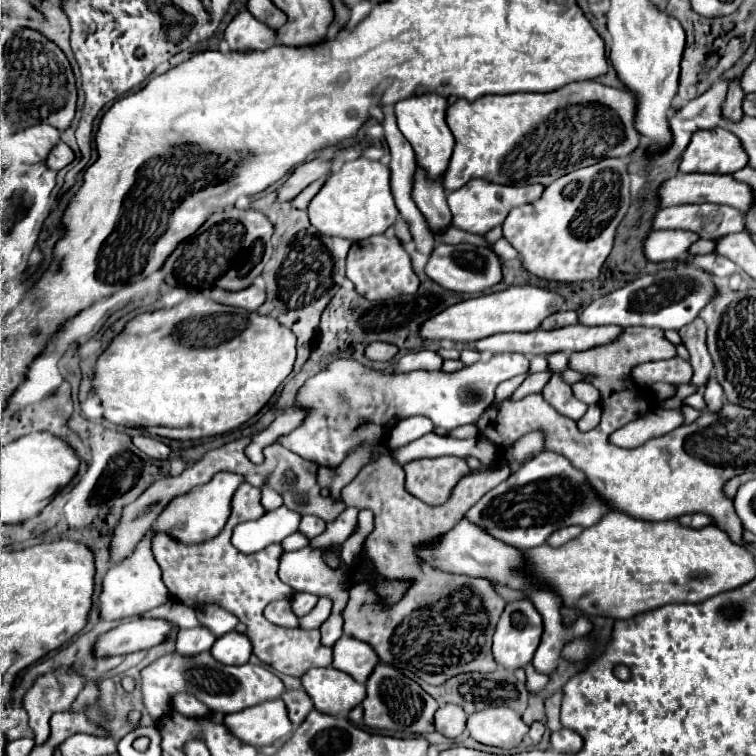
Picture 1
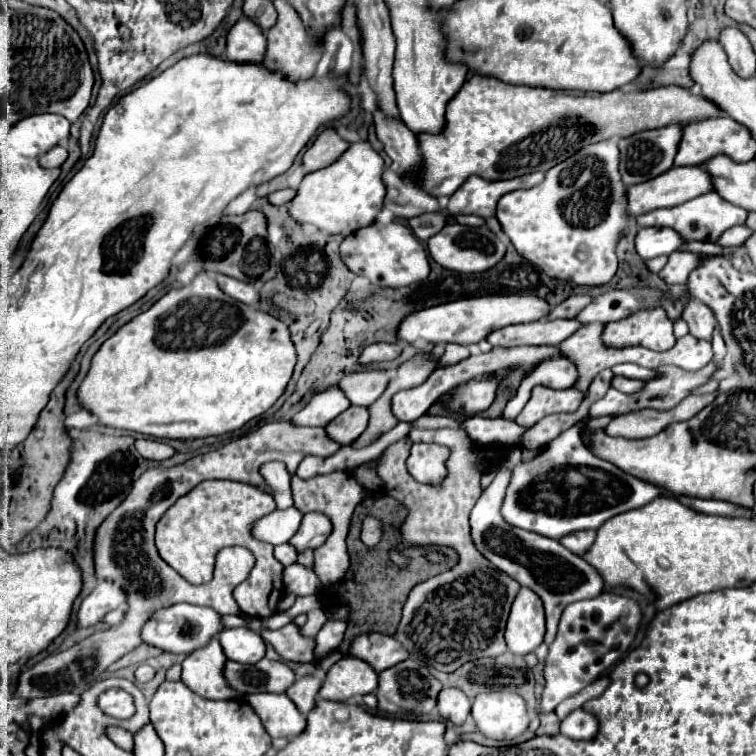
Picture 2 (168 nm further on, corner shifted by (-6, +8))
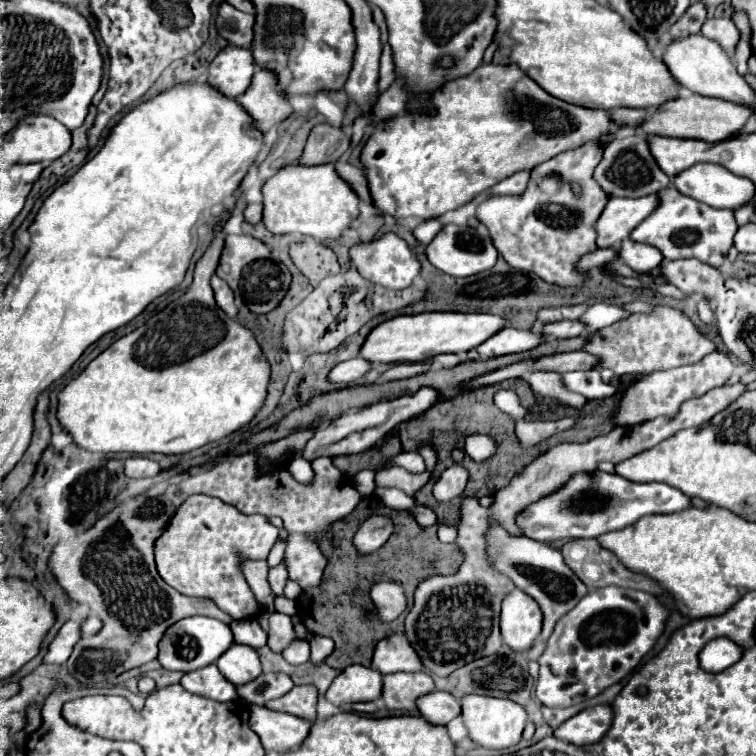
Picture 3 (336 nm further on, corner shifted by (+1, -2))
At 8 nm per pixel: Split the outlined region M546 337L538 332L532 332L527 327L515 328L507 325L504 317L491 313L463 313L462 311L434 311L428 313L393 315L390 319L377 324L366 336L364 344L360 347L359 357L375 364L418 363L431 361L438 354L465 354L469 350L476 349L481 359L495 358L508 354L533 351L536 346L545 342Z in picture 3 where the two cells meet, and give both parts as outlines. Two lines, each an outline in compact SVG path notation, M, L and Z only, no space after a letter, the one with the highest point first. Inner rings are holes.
M434 311L428 313L393 315L377 324L360 347L359 357L375 364L418 363L431 361L438 354L465 354L476 349L489 336L505 328L504 317L491 313Z
M506 325L479 344L476 350L481 359L495 358L519 352L532 352L536 346L545 342L545 339L543 334L532 332L527 327L519 329Z

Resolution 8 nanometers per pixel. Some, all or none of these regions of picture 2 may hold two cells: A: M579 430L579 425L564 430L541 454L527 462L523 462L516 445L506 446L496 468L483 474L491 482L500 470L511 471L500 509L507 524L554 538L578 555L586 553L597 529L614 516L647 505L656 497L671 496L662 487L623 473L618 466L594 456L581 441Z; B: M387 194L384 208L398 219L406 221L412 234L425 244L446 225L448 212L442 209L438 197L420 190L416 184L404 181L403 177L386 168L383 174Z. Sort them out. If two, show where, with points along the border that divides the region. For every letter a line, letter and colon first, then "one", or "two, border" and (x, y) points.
A: two, border (595, 531), (589, 528), (577, 529), (557, 539)
B: two, border (442, 210), (420, 213), (405, 220)

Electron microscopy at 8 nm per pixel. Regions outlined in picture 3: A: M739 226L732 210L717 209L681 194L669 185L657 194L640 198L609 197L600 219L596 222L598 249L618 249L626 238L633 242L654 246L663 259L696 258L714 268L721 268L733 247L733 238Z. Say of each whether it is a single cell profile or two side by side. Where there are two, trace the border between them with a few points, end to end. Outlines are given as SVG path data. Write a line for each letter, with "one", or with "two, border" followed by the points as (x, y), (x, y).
A: two, border (657, 194), (658, 203), (629, 233), (629, 236)

